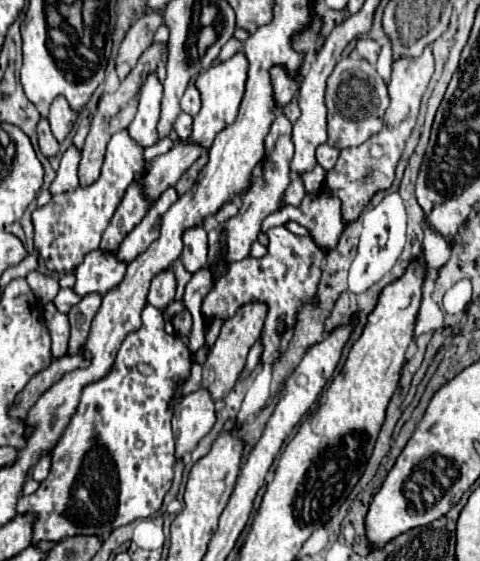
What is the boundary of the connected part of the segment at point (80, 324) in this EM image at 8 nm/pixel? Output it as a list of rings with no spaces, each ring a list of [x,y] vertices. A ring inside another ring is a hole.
[[[90,294],[90,298],[82,298],[70,312],[68,312],[68,320],[70,320],[70,340],[68,340],[68,350],[66,354],[78,354],[80,348],[84,346],[88,332],[90,332],[90,324],[92,318],[96,316],[98,308],[100,308],[100,300],[98,294]]]

